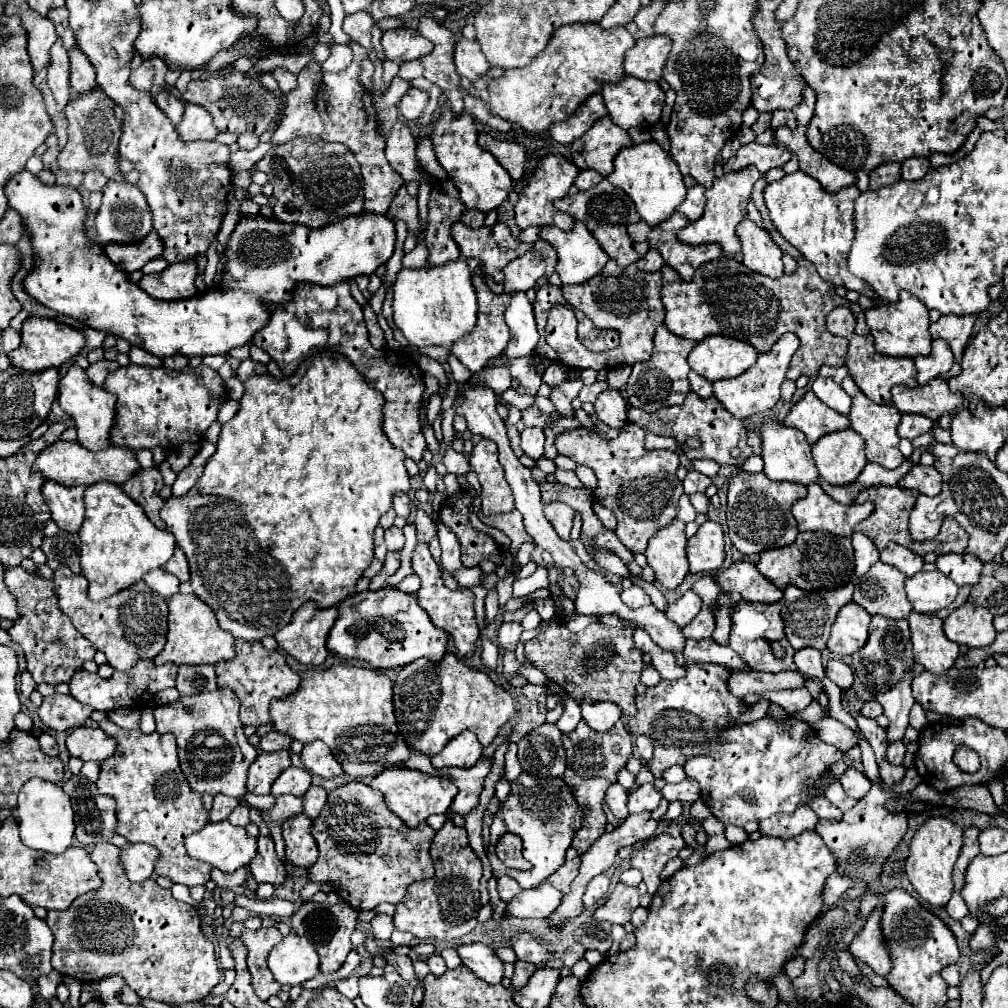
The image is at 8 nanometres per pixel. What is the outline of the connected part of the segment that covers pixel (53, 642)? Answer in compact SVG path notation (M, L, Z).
M14 567L14 569L6 569L6 585L16 595L18 611L20 611L20 619L16 621L16 625L10 627L8 633L14 643L22 645L30 675L38 685L68 683L70 677L78 669L82 669L82 663L94 657L96 647L88 639L84 639L72 627L70 619L60 611L52 581L42 579L36 573L28 573L22 567Z

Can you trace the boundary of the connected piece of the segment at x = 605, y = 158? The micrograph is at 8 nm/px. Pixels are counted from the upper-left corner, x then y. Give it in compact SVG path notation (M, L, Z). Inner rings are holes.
M606 115L604 119L598 119L588 133L572 143L570 153L578 169L594 169L608 177L612 173L612 161L616 153L630 145L634 143L628 131L616 127L616 123L612 123L612 119Z

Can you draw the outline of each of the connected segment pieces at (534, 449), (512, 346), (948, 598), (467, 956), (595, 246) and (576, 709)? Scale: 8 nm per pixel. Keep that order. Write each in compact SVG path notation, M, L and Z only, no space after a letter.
M540 427L524 429L520 433L520 437L522 437L522 449L528 457L532 457L536 461L544 455L544 433Z
M516 291L516 295L512 295L512 301L506 309L506 323L510 327L512 337L510 337L508 347L504 349L504 355L508 357L532 355L540 335L536 331L532 303L528 301L526 293Z
M938 569L920 571L906 579L906 593L918 613L936 613L948 607L958 593L958 585Z
M466 943L466 945L458 945L458 955L462 959L462 963L472 969L480 979L484 979L486 983L500 983L504 977L502 971L502 961L494 955L494 951L484 945L484 943Z
M578 221L572 231L542 227L540 239L546 239L556 249L556 273L564 285L576 285L592 279L604 269L610 259L594 235L586 229L586 225Z
M566 699L564 701L564 713L562 717L558 719L556 727L562 731L562 733L570 733L576 729L576 725L582 721L582 715L580 715L580 703L576 703L576 699Z

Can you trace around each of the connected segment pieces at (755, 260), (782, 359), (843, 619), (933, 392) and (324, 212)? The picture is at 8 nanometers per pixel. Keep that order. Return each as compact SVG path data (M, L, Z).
M744 217L740 227L736 227L736 235L742 243L742 263L750 271L762 273L766 277L780 277L784 273L782 251L772 241L768 231L750 221L750 217Z
M792 333L782 335L774 347L768 353L760 353L758 361L744 371L744 375L738 375L736 379L720 379L714 381L714 397L736 417L736 419L746 419L752 417L756 413L764 413L768 409L772 409L778 399L780 399L780 385L786 379L786 371L788 371L788 363L792 359L792 355L798 349L798 339Z
M850 601L836 615L832 635L828 639L828 649L842 657L856 653L856 649L864 647L864 643L868 641L868 627L870 613L864 607Z
M932 379L932 383L908 389L896 385L892 389L892 403L900 413L918 413L930 419L938 419L942 413L948 413L962 405L962 393L952 393L946 379Z
M304 135L296 137L284 145L272 147L256 165L258 171L264 171L268 175L268 181L274 185L274 215L280 221L286 223L302 223L306 227L324 227L328 223L334 223L336 219L358 215L364 211L364 195L362 195L362 175L360 165L356 163L352 151L342 143L324 143L316 135Z

